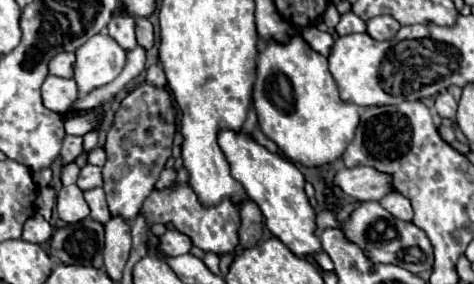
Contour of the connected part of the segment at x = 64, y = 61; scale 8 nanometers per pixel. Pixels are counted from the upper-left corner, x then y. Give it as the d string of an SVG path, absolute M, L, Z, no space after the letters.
M59 53L51 59L49 73L63 79L73 79L73 65L75 65L75 53Z

